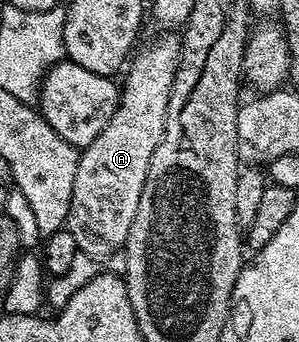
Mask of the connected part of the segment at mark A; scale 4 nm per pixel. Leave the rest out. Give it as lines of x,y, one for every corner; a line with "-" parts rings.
174,32
159,34
162,35
129,59
112,120
78,155
76,184
72,184
72,204
65,229
76,236
76,244
85,257
87,254
90,258
106,258
125,247
128,228
136,220
140,192
144,192
152,152
156,152
156,144
164,136
174,74
182,59
182,39

